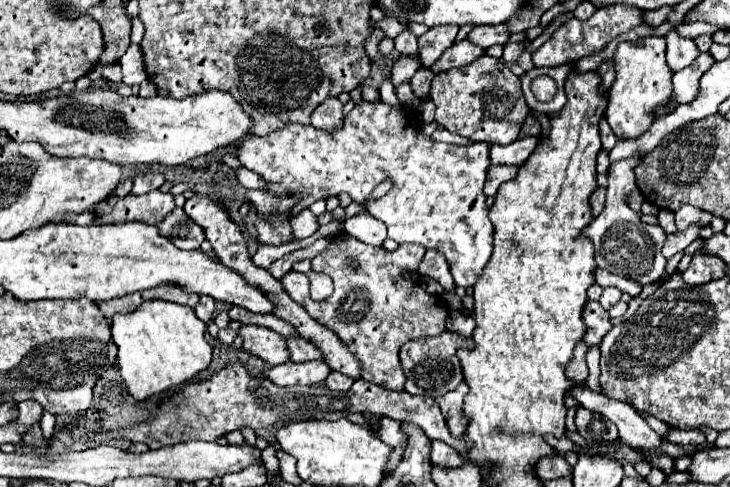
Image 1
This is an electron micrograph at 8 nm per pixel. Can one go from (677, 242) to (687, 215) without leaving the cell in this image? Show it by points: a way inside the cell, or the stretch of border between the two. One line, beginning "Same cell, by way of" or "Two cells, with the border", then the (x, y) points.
Two cells, with the border (678, 231), (685, 232), (688, 228), (691, 228), (695, 225), (700, 225), (701, 227), (703, 227)

